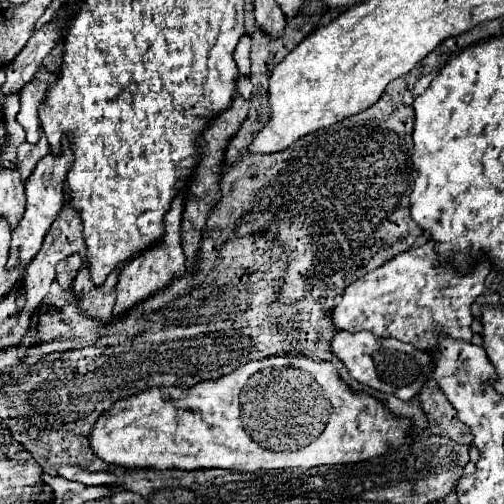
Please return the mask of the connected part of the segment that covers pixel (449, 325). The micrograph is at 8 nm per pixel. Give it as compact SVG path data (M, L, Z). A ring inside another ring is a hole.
M429 241L423 247L409 249L409 253L401 253L387 265L381 265L351 283L331 317L337 329L371 331L377 337L395 337L403 343L415 345L417 349L435 353L437 337L471 341L471 305L483 293L487 273L487 261L477 263L467 275L453 273L449 265L439 265L439 257Z

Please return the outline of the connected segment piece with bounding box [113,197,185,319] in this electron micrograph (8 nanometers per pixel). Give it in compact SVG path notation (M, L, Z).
M177 197L171 205L167 217L165 217L165 239L159 241L157 247L147 249L145 253L141 253L139 257L129 261L121 269L119 281L117 281L117 303L115 303L115 309L113 309L113 315L117 319L127 315L135 305L153 297L157 291L165 289L167 285L171 285L173 279L177 279L185 273L185 265L183 265L185 255L183 255L183 249L181 249L181 213L183 213L183 197Z

